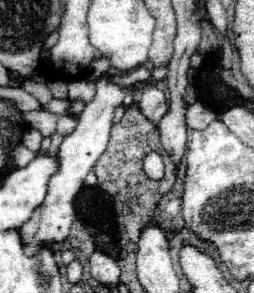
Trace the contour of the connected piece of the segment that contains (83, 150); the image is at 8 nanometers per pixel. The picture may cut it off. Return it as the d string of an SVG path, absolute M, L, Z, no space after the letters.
M105 76L99 78L95 84L97 84L95 98L87 104L87 108L79 116L77 128L69 136L65 136L59 146L59 152L57 152L59 168L57 168L57 174L53 174L53 178L49 180L45 200L31 214L29 222L25 222L25 226L21 226L25 254L29 254L29 256L37 254L41 250L41 246L49 246L51 242L63 242L69 236L69 228L75 220L75 198L83 186L83 178L95 166L99 156L105 152L107 142L109 142L109 130L113 126L113 112L123 102L125 94L129 92L129 88L111 84Z

